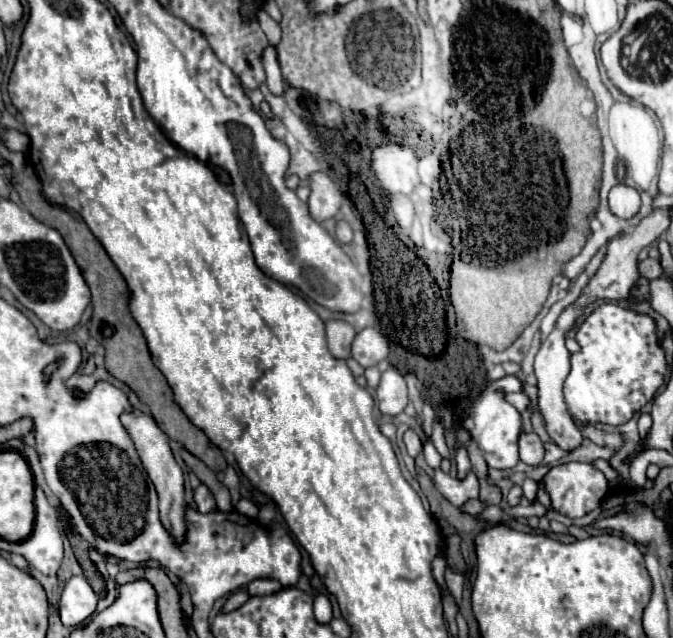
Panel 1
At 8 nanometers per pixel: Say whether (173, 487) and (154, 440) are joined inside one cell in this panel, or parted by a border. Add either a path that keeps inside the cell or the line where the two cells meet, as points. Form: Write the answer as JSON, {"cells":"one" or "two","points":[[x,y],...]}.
{"cells":"one","points":[[158,451]]}

